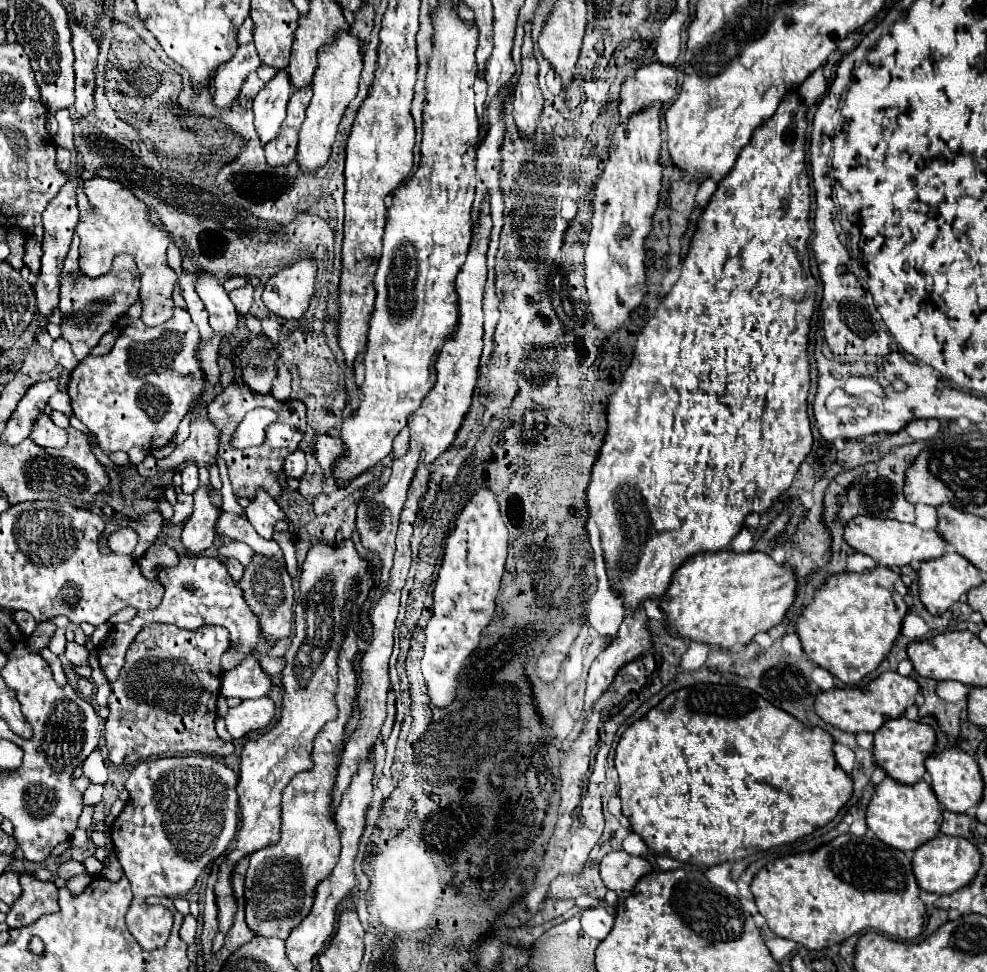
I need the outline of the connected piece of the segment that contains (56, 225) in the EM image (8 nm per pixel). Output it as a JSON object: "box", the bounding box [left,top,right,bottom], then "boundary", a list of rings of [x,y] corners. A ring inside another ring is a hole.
{"box":[34,179,78,321],"boundary":[[[68,179],[68,185],[62,187],[60,195],[56,199],[52,199],[52,203],[48,203],[46,211],[44,211],[44,241],[42,241],[42,269],[40,269],[40,275],[38,275],[38,283],[34,287],[36,291],[36,297],[38,297],[38,309],[40,309],[40,315],[44,317],[44,321],[48,317],[52,317],[52,313],[56,311],[56,305],[58,305],[58,277],[60,277],[60,271],[62,271],[62,261],[70,249],[70,243],[72,243],[72,235],[74,235],[74,229],[78,225],[78,209],[76,209],[76,181],[74,179]]]}

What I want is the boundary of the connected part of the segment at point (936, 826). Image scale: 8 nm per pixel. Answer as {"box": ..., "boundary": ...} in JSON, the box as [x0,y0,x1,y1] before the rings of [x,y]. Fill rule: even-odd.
{"box":[866,777,942,851],"boundary":[[[886,777],[880,785],[876,785],[876,791],[866,811],[866,823],[870,831],[874,831],[874,835],[890,847],[896,847],[900,851],[916,851],[920,845],[940,833],[942,807],[936,799],[936,793],[926,781],[918,781],[916,785],[904,785]]]}

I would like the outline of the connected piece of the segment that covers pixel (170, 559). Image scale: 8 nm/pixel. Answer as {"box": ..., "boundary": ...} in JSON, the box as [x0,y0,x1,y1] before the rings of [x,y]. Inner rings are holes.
{"box":[138,545,178,579],"boundary":[[[152,545],[152,551],[148,551],[148,555],[138,561],[140,571],[146,579],[156,579],[158,571],[162,567],[174,567],[178,565],[178,553],[174,549],[170,549],[168,545]]]}

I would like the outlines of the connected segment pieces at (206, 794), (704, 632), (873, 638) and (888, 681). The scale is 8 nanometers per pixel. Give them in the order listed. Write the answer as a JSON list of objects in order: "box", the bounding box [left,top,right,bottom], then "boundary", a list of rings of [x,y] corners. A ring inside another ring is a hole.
[{"box":[110,757,238,897],"boundary":[[[162,757],[142,761],[126,781],[130,799],[110,837],[134,897],[184,897],[202,869],[220,857],[238,829],[238,775],[210,757]]]},{"box":[658,551,798,649],"boundary":[[[716,551],[716,553],[698,553],[690,557],[674,573],[672,583],[658,605],[672,619],[674,629],[670,629],[670,633],[676,633],[692,641],[704,641],[708,645],[720,645],[724,649],[736,649],[748,645],[756,633],[766,633],[768,629],[780,625],[786,617],[786,611],[794,605],[796,593],[798,593],[796,571],[786,563],[776,563],[768,553]]]},{"box":[796,565,908,685],"boundary":[[[882,565],[866,573],[846,571],[830,577],[796,621],[804,653],[846,685],[858,685],[878,669],[900,637],[902,619],[908,613],[906,595],[908,587],[900,573]]]},{"box":[816,671,920,733],"boundary":[[[886,671],[878,679],[874,679],[870,685],[866,685],[864,689],[862,687],[844,687],[844,689],[822,691],[816,697],[816,713],[826,723],[830,723],[842,731],[876,733],[886,721],[902,717],[906,713],[906,707],[916,703],[918,693],[920,693],[920,687],[912,677],[902,677],[896,671]]]}]

